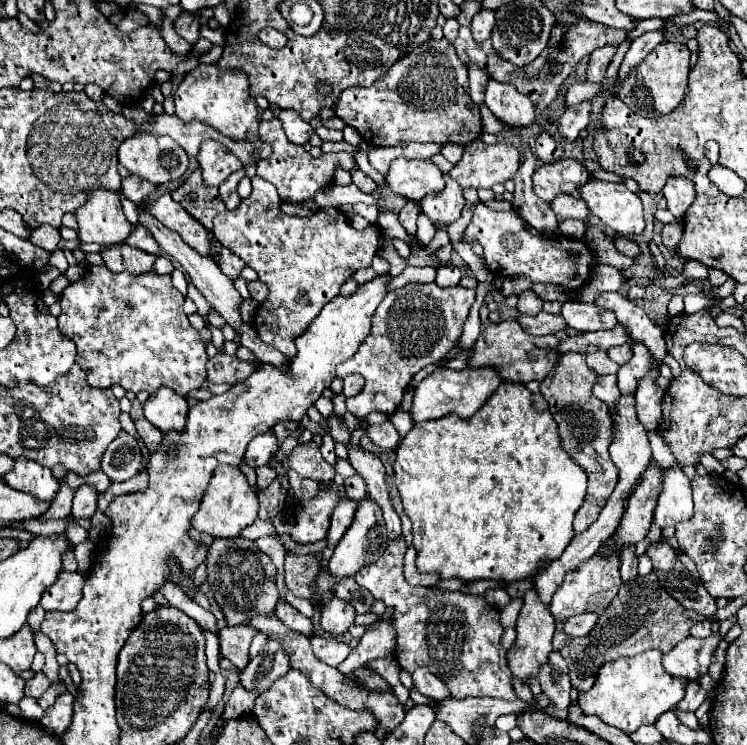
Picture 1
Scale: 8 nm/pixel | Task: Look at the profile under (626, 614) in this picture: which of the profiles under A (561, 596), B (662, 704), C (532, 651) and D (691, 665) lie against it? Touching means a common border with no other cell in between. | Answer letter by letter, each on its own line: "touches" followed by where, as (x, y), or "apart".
A: touches (611, 599)
B: touches (616, 659)
C: touches (552, 638)
D: touches (676, 644)

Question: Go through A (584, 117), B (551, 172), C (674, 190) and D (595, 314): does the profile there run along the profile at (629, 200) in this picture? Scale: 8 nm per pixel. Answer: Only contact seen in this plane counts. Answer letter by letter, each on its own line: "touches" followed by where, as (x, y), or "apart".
A: apart
B: touches (581, 186)
C: apart
D: apart

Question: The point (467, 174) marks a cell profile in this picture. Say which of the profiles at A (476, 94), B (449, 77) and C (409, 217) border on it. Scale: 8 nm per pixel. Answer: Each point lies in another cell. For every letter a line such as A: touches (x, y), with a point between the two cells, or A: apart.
A: apart
B: touches (472, 142)
C: apart

